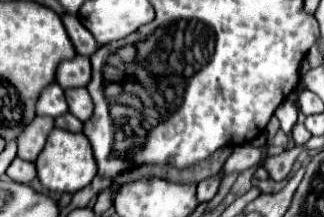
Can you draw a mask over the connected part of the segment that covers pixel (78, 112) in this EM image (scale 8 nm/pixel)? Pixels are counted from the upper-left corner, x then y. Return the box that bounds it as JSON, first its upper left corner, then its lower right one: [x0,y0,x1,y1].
[66,87,94,123]

